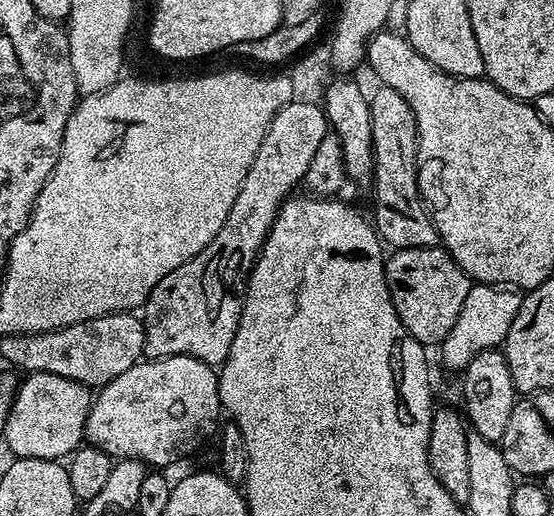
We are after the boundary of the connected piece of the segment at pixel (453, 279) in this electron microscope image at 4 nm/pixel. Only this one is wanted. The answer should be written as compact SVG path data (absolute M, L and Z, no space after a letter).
M442 245L395 250L386 255L383 275L401 324L405 324L408 332L424 347L442 344L453 324L457 324L465 296L469 296L473 285L472 279L451 258L448 250Z

